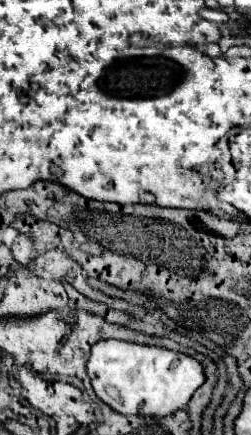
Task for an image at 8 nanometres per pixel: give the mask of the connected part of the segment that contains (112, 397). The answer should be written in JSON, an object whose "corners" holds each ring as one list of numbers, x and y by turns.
{"corners":[[101,340,93,344,87,372,95,394,121,414,167,416,187,406,193,392,205,382,205,366,199,360,163,346,125,340]]}

